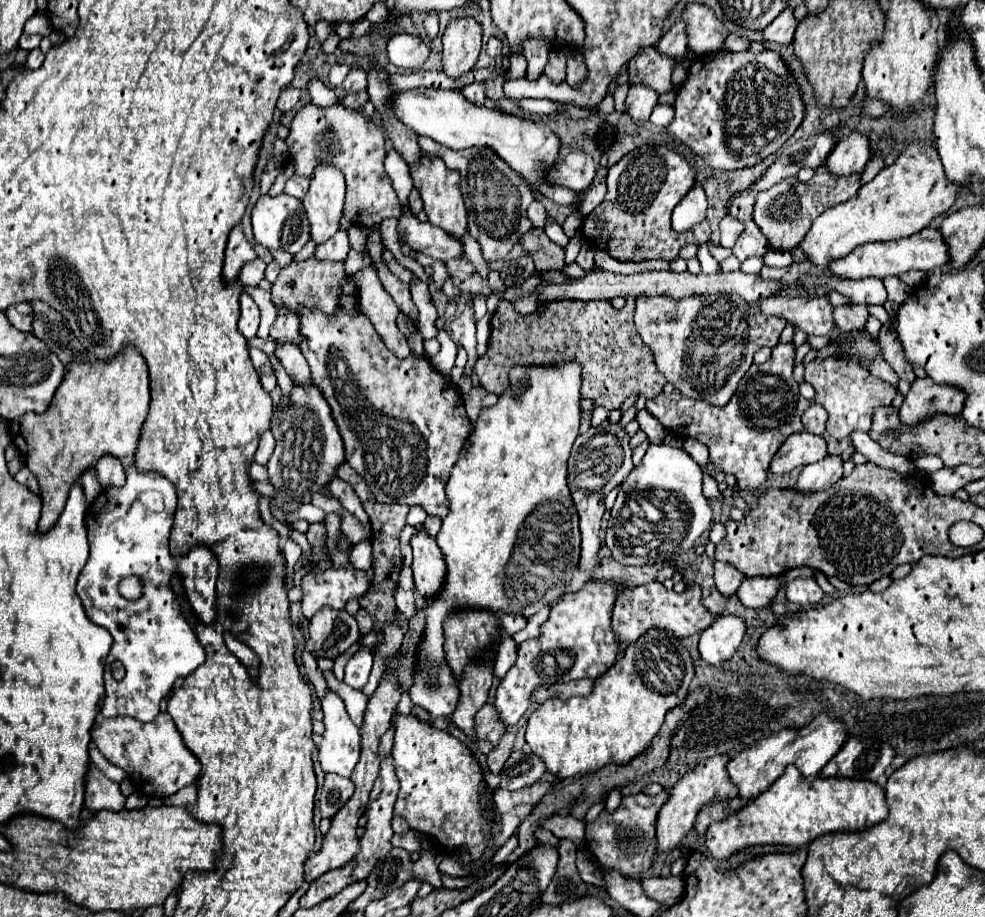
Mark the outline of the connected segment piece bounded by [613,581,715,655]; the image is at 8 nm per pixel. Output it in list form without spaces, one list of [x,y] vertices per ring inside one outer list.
[[[647,583],[635,589],[627,589],[625,593],[619,595],[615,609],[613,609],[613,629],[619,635],[619,655],[625,653],[625,647],[635,643],[639,635],[645,631],[659,627],[659,629],[669,629],[677,637],[689,637],[693,633],[699,633],[707,629],[715,621],[715,615],[711,615],[703,603],[701,603],[701,591],[697,585],[687,585],[683,593],[673,593],[663,587],[663,583]]]

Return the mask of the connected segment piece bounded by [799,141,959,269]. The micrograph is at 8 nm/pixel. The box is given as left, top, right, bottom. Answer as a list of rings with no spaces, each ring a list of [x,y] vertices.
[[[913,141],[893,165],[883,167],[873,181],[861,185],[857,197],[821,213],[799,247],[809,255],[813,265],[829,269],[831,259],[841,259],[863,243],[891,241],[919,233],[937,215],[945,213],[957,201],[957,195],[959,185],[947,181],[937,149],[931,143]]]

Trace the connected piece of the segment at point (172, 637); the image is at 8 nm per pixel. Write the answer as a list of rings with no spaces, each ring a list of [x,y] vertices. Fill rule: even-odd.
[[[133,461],[127,463],[125,475],[127,475],[125,485],[107,487],[105,491],[101,489],[101,493],[97,495],[97,499],[93,501],[89,509],[91,513],[87,513],[85,521],[89,529],[91,555],[79,575],[77,595],[83,601],[83,609],[89,621],[93,621],[95,625],[101,625],[113,637],[113,647],[107,657],[107,669],[105,669],[105,701],[101,705],[101,715],[103,717],[133,717],[147,723],[159,715],[159,701],[169,693],[175,679],[187,677],[193,669],[197,669],[205,661],[205,649],[195,637],[195,631],[185,619],[185,615],[179,613],[179,599],[171,587],[171,579],[173,575],[179,575],[182,578],[189,608],[199,619],[199,623],[213,623],[217,617],[215,583],[217,583],[219,563],[215,561],[215,555],[205,545],[195,545],[187,555],[173,557],[169,553],[169,529],[173,525],[173,515],[175,515],[175,487],[157,473],[139,473]],[[127,575],[137,575],[145,583],[143,599],[125,601],[119,595],[117,583]],[[113,661],[121,661],[125,665],[127,675],[123,681],[111,679],[109,665]]]

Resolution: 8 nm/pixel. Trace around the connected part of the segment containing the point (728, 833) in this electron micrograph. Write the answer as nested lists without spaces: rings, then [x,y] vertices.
[[[789,765],[789,767],[785,769],[783,777],[779,777],[779,781],[775,781],[775,785],[771,785],[771,789],[765,789],[755,801],[749,801],[743,809],[739,809],[737,813],[729,815],[729,817],[723,819],[723,821],[713,821],[713,823],[709,825],[705,837],[707,837],[707,849],[709,849],[709,853],[711,853],[713,857],[717,857],[717,859],[727,859],[727,857],[731,857],[735,851],[745,849],[745,847],[751,847],[751,845],[787,845],[787,847],[805,847],[805,845],[809,845],[813,839],[817,839],[819,835],[825,835],[825,833],[837,833],[837,831],[861,831],[861,829],[867,829],[867,827],[875,825],[875,823],[883,821],[887,815],[889,815],[889,809],[887,809],[887,801],[885,801],[885,791],[883,791],[883,787],[879,787],[877,783],[871,783],[871,781],[843,781],[843,777],[815,777],[813,781],[809,781],[809,779],[805,779],[805,777],[799,773],[799,769],[797,769],[795,765]]]

